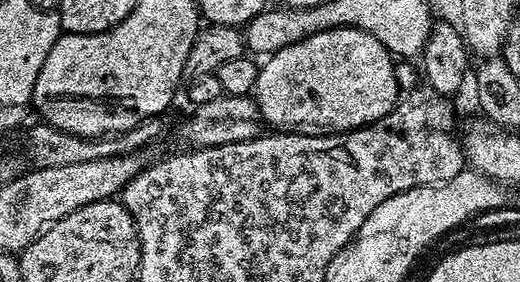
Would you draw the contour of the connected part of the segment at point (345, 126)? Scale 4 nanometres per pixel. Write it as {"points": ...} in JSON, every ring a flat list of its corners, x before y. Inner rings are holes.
{"points":[[335,27,306,35,294,45,263,60,256,78,254,98,261,120,272,129,315,129,320,133,343,133,367,127,391,113,398,102,396,67,393,56,370,33,357,27]]}

